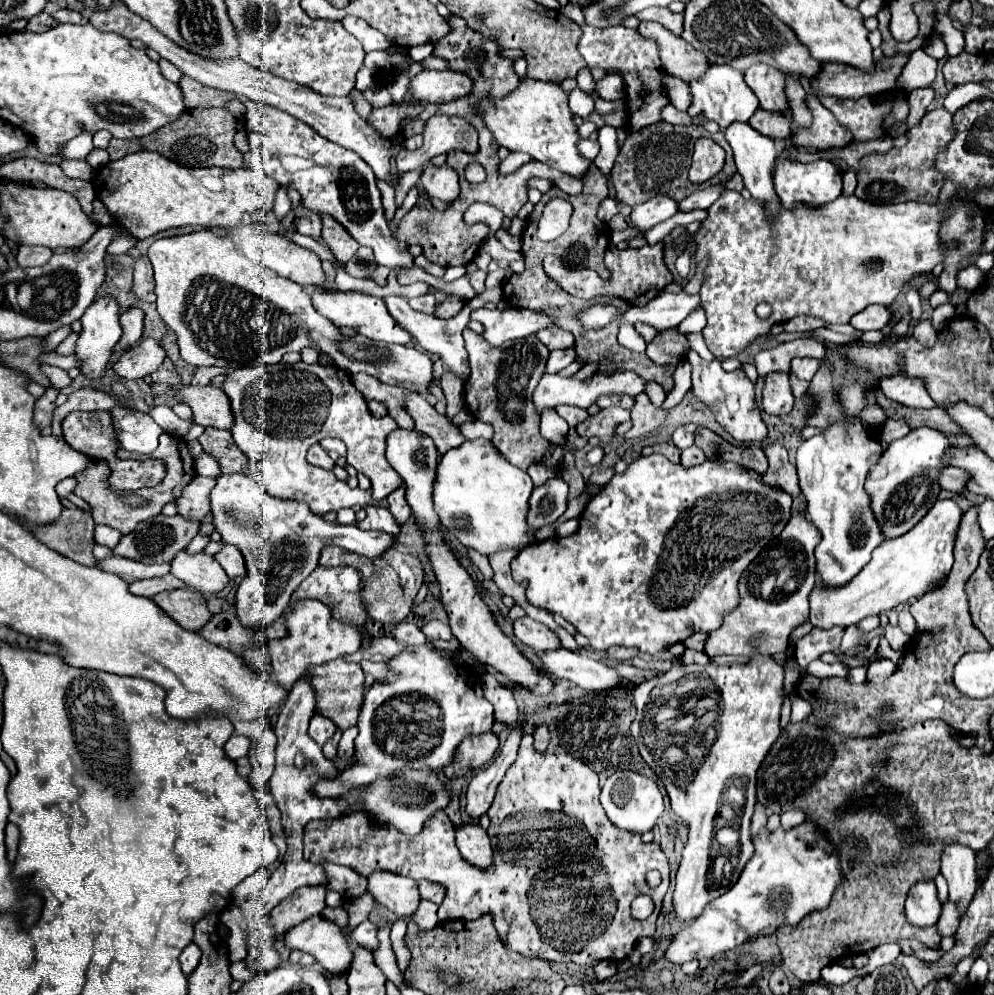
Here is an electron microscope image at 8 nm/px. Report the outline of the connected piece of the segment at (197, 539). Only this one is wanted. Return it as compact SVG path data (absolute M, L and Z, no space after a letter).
M197 534L185 550L190 554L202 552L202 550L204 550L204 548L208 545L210 541L210 536L203 536L201 534Z

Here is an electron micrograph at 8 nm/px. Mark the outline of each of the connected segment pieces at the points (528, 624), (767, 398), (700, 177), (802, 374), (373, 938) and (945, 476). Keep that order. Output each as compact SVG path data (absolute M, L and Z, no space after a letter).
M518 618L514 622L514 634L518 640L522 640L526 646L534 648L536 652L546 652L546 650L558 650L560 648L560 638L556 636L554 630L548 626L532 620L532 618Z
M774 372L772 376L766 376L764 380L764 392L762 392L762 408L768 414L784 416L794 406L794 394L790 388L788 374Z
M700 138L694 146L694 158L690 166L690 180L694 184L706 182L714 176L724 160L724 150L710 138Z
M794 358L792 360L792 372L800 378L810 382L816 374L816 370L820 368L820 360L812 360L812 358Z
M366 920L366 922L362 922L362 924L358 924L356 928L352 928L350 930L350 938L358 944L358 946L362 946L362 948L366 948L366 950L376 950L378 948L378 928L370 922L370 920Z
M944 468L940 474L940 486L944 490L950 492L964 492L966 490L966 480L970 480L970 476L966 476L966 472L962 472L962 468Z

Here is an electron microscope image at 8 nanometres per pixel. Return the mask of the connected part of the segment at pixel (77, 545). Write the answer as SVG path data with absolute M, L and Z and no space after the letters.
M80 508L64 510L60 520L48 526L32 526L34 536L46 544L48 548L56 550L58 554L84 564L96 566L96 558L92 554L94 548L94 520L92 514Z

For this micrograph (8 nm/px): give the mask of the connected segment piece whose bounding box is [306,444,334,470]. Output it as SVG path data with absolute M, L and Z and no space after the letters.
M314 444L310 450L308 450L308 462L310 464L314 464L314 466L320 466L320 468L326 468L326 470L332 470L332 466L334 466L334 460L328 456L328 454L324 454L324 450L320 448L320 452L318 452L318 444Z

